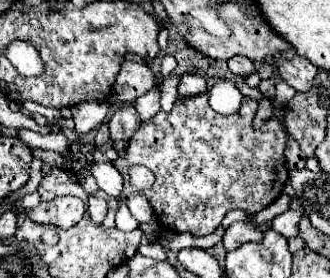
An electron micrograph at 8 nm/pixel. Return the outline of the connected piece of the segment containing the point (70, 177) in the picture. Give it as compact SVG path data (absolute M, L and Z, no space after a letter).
M54 167L50 173L42 173L38 193L40 193L42 201L70 193L70 195L80 197L84 203L88 203L88 195L84 193L82 185L78 183L78 175L74 171L68 171L68 169Z

